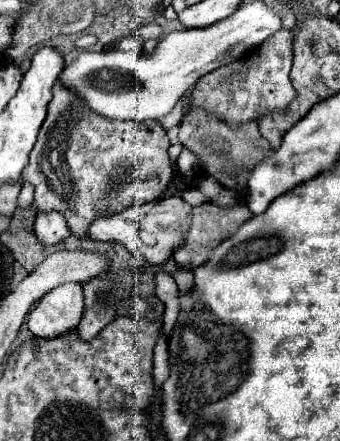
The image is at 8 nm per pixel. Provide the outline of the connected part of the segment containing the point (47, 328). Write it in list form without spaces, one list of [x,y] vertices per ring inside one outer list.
[[[63,284],[63,288],[55,288],[53,292],[47,292],[39,304],[35,306],[35,310],[31,310],[29,314],[29,320],[27,320],[27,326],[29,326],[29,332],[37,338],[57,338],[57,336],[63,336],[71,330],[75,330],[81,322],[81,316],[83,316],[83,308],[85,308],[85,302],[83,302],[83,286],[81,284]]]

